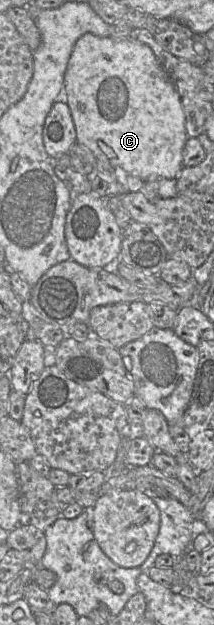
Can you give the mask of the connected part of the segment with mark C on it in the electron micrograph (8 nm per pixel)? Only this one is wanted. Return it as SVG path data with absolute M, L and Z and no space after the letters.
M91 33L75 43L69 58L64 89L77 134L77 143L86 146L94 157L112 167L121 167L144 182L176 179L181 172L182 152L189 138L180 96L152 49L131 38L113 39Z

